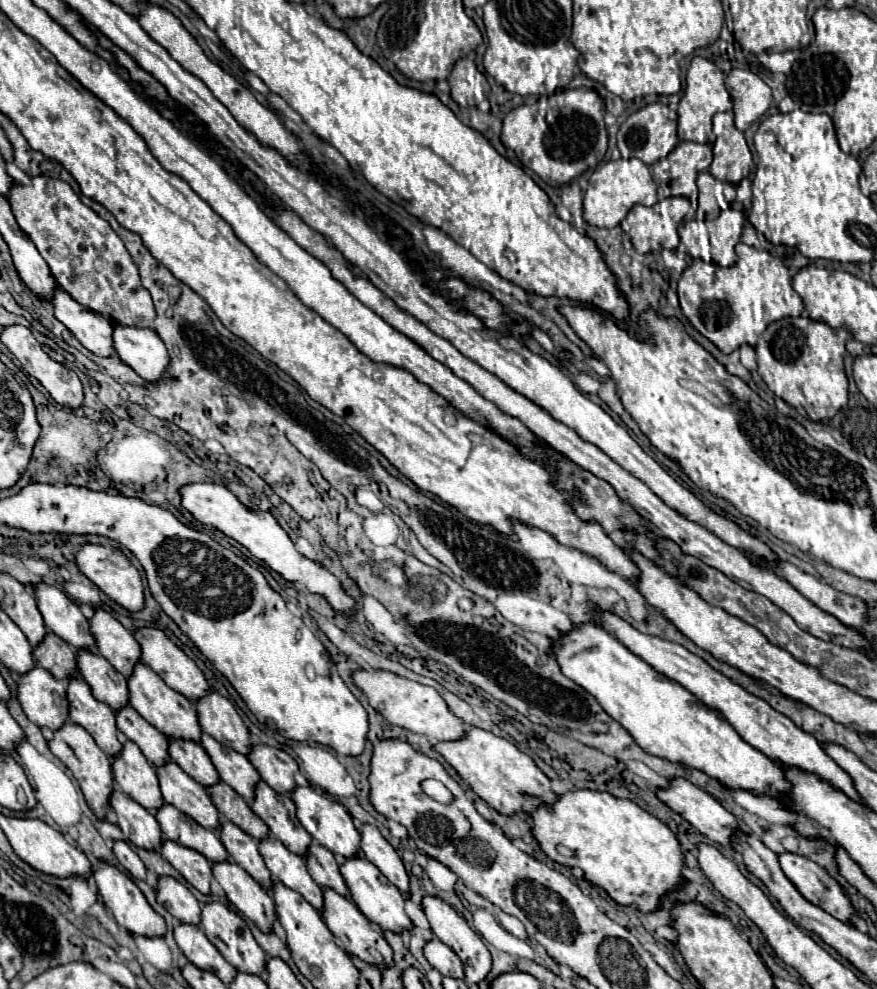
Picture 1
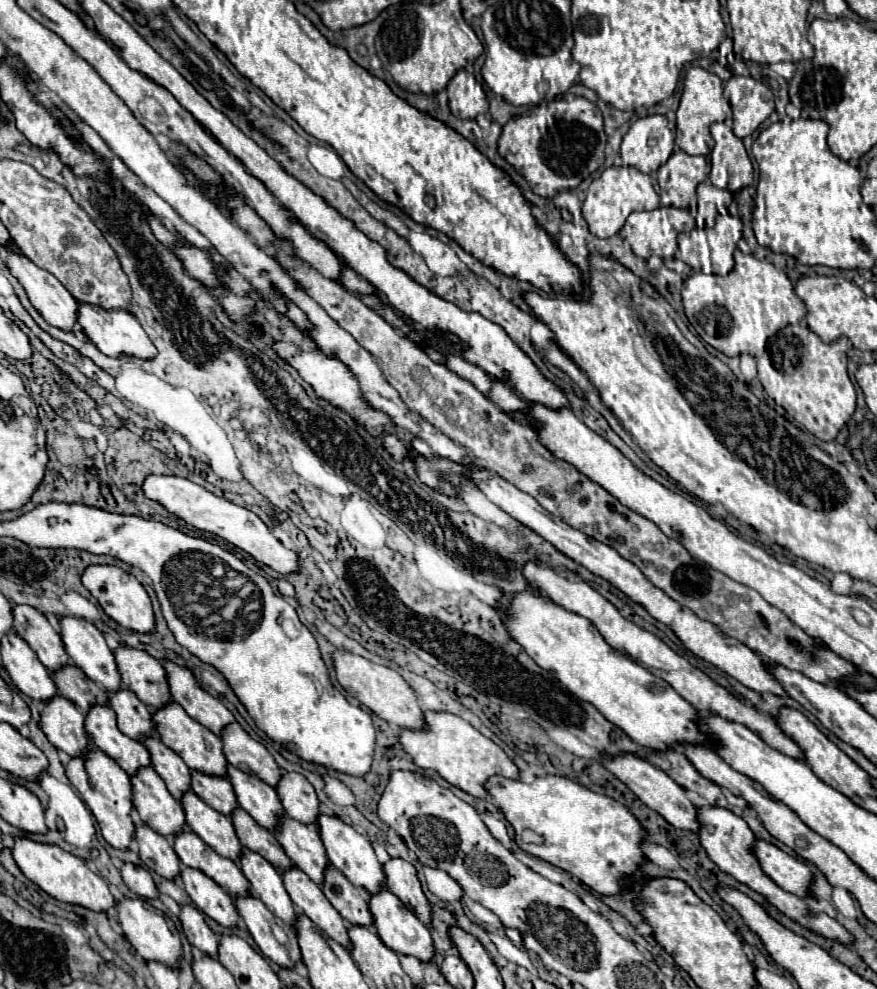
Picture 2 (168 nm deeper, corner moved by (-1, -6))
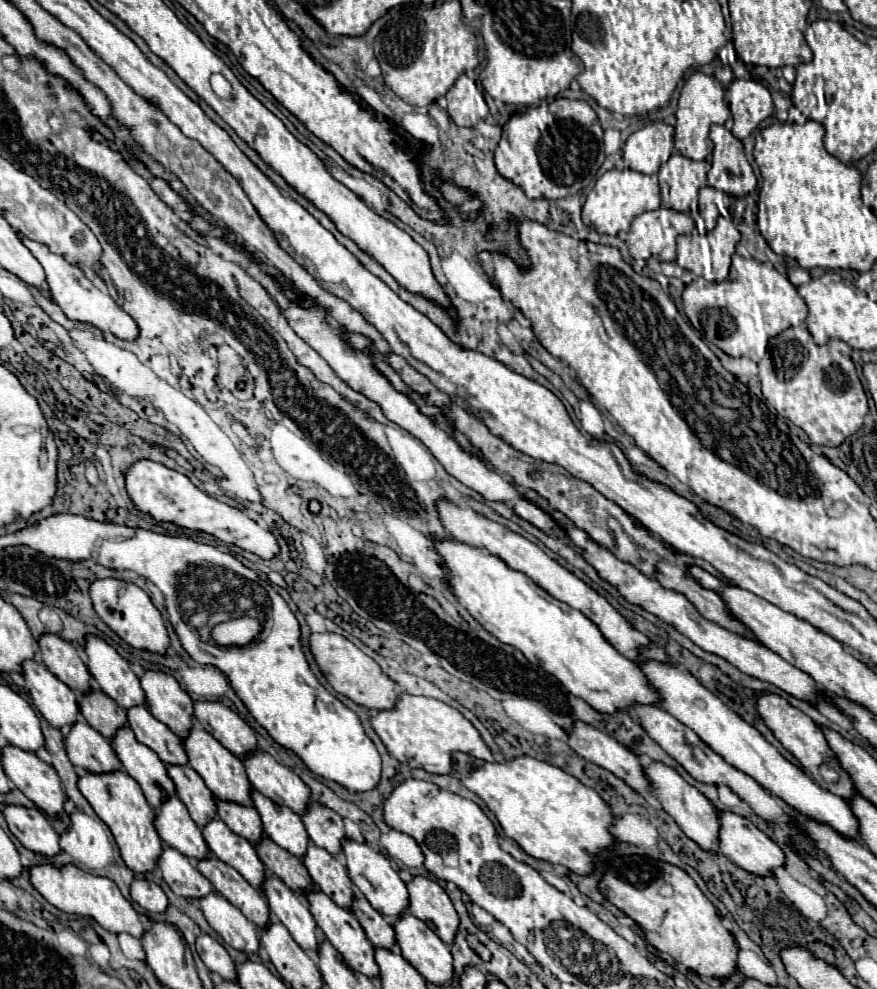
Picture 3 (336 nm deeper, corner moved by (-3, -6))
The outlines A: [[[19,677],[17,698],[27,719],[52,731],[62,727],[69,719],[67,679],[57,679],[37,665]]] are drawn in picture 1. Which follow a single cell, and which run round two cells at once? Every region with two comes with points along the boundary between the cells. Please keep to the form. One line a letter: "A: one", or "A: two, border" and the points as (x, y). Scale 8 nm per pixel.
A: one

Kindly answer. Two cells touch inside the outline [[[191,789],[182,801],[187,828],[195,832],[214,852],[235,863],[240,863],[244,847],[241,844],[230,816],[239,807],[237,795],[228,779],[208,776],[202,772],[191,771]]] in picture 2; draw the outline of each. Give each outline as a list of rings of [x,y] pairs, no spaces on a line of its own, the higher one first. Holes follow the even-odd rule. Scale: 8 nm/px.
[[[191,771],[191,789],[205,804],[229,818],[239,807],[237,795],[228,779]]]
[[[192,791],[186,793],[182,805],[187,828],[219,856],[239,864],[244,847],[235,833],[231,818],[213,810]]]

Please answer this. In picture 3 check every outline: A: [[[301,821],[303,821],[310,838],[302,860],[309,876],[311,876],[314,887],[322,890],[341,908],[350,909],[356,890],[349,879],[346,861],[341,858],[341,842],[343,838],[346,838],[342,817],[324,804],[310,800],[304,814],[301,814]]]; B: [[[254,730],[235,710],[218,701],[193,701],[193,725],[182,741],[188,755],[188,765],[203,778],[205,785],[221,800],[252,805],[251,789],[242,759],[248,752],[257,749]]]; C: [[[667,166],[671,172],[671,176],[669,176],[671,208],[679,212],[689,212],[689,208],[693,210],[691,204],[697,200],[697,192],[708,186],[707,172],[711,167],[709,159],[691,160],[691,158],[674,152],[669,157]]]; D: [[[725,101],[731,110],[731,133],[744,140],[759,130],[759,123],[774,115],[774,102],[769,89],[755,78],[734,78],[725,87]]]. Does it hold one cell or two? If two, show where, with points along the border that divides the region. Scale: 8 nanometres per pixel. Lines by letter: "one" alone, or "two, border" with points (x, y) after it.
A: two, border (310, 841), (325, 848), (340, 856)
B: two, border (193, 724), (195, 723), (208, 731), (241, 759)
C: one
D: one

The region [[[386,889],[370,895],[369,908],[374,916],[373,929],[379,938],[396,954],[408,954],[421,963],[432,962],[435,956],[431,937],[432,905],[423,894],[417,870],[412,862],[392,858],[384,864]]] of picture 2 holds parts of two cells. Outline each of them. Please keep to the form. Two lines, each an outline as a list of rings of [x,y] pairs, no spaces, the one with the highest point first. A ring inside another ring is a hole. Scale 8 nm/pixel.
[[[392,858],[384,864],[386,889],[391,890],[403,905],[427,927],[432,927],[432,905],[423,894],[417,870],[412,862]]]
[[[389,889],[370,895],[369,908],[374,916],[373,929],[378,933],[379,938],[391,948],[396,954],[408,954],[417,958],[421,963],[432,962],[435,956],[434,940],[431,937],[430,927],[420,922],[411,913],[403,902]]]

